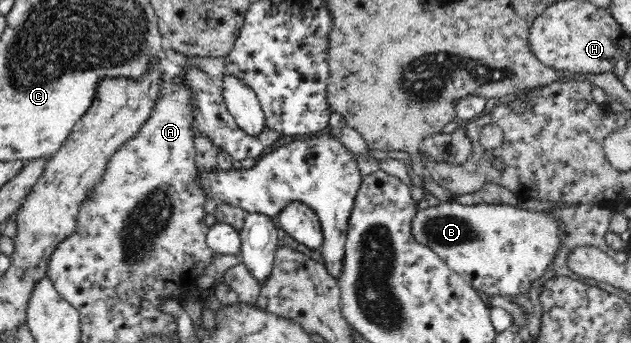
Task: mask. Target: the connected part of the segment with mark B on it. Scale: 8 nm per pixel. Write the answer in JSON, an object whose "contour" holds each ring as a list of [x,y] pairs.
{"contour":[[[458,200],[438,202],[432,207],[418,209],[411,225],[411,234],[417,242],[429,246],[451,270],[464,277],[484,297],[522,295],[535,281],[541,282],[547,267],[558,253],[559,233],[562,233],[562,226],[550,212],[536,212],[508,204],[465,205],[459,204]]]}

